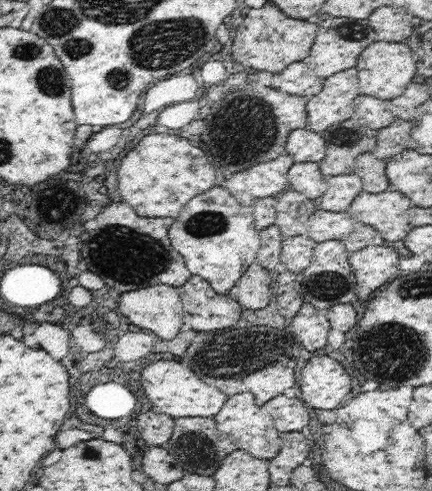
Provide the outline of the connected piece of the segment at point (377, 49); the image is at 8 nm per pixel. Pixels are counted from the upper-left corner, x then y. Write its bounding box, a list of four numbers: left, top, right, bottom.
[358,40,416,100]

